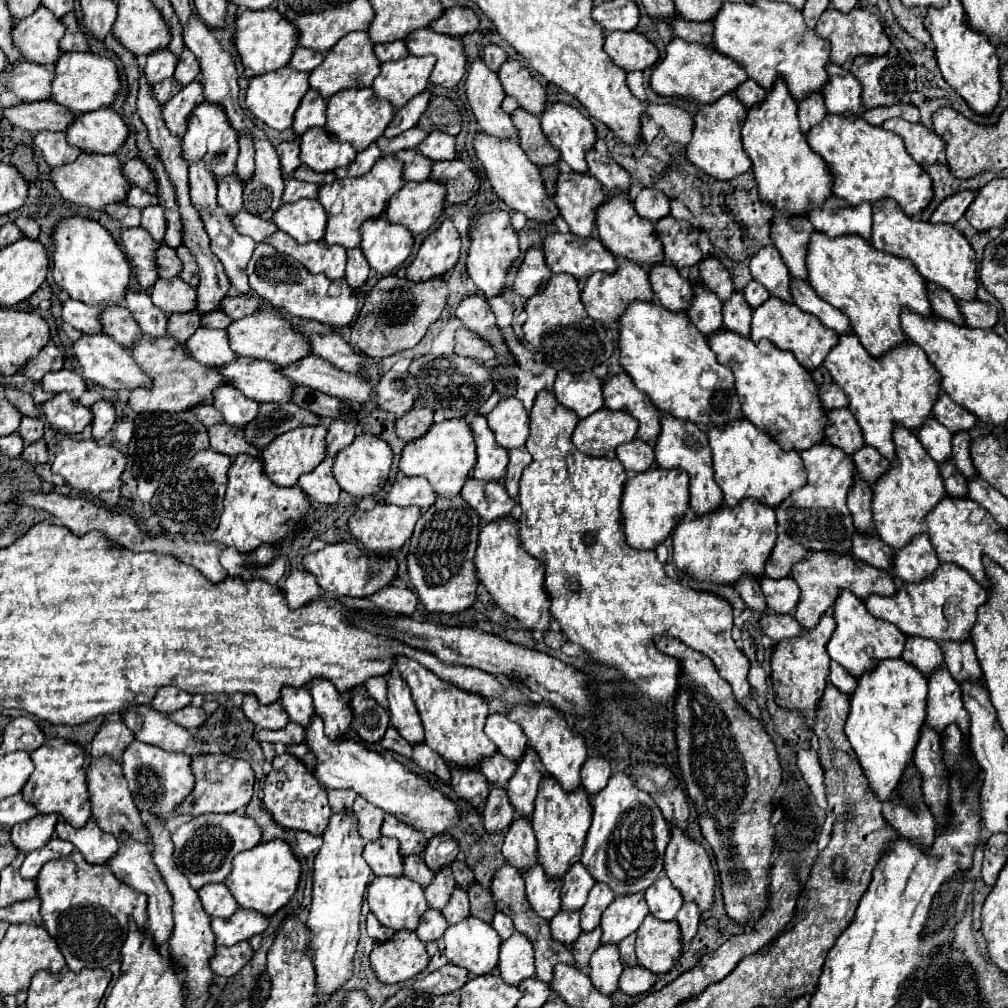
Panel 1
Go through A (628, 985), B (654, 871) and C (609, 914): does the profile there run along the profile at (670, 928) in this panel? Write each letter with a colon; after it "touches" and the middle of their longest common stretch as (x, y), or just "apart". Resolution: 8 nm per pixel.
A: touches (649, 970)
B: apart
C: touches (641, 922)

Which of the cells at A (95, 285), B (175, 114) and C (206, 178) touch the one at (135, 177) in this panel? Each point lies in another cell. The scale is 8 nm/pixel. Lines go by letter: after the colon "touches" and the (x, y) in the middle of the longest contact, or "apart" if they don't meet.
A: apart
B: apart
C: apart

